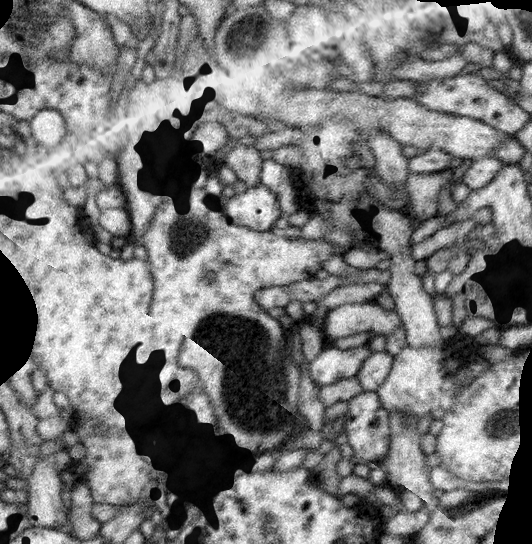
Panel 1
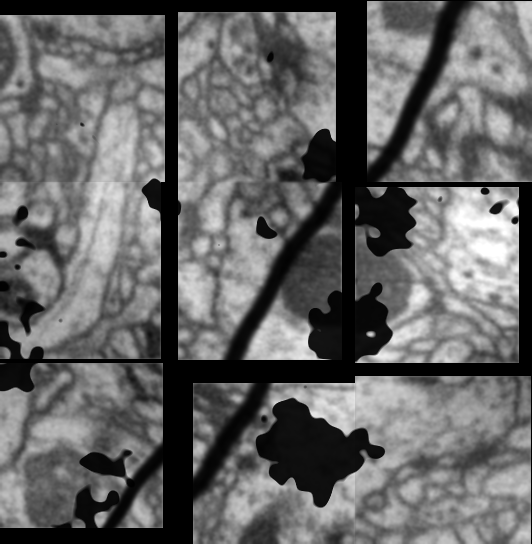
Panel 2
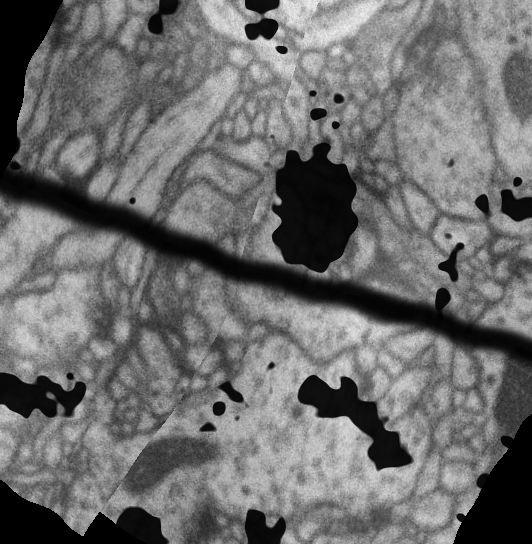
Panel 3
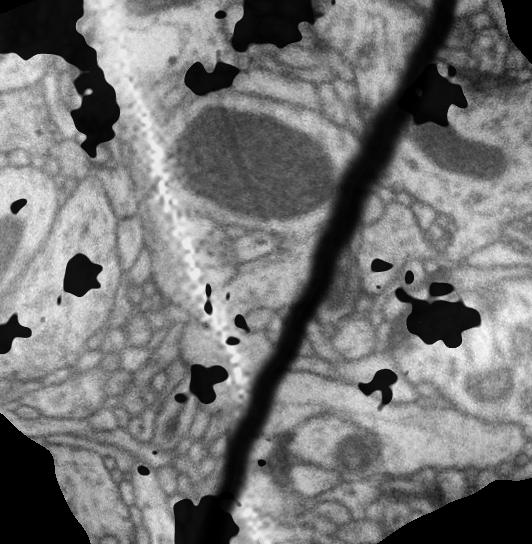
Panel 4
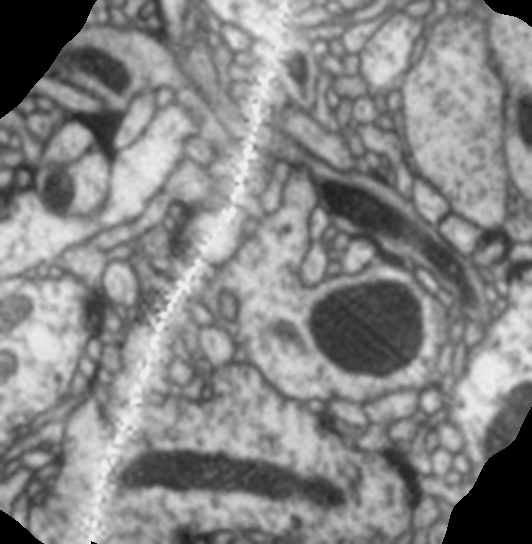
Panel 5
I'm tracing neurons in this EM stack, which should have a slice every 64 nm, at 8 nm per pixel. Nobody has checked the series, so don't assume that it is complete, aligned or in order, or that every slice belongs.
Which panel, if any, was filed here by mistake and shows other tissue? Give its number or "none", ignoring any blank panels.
none

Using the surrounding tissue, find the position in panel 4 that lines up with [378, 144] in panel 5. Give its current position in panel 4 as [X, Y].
[140, 320]

